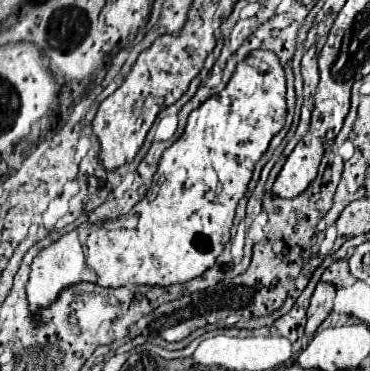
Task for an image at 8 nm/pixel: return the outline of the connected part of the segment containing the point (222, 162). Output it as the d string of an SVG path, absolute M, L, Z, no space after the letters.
M251 51L247 59L243 59L231 81L227 83L227 87L215 95L215 97L209 97L199 109L195 109L189 119L187 119L187 127L183 131L183 135L179 137L179 141L175 141L161 157L159 161L159 169L153 177L153 185L151 189L147 191L147 195L141 199L141 203L125 217L125 219L131 219L133 223L131 225L125 225L123 227L115 227L115 229L109 229L105 223L103 225L89 225L89 223L83 223L79 225L77 229L73 229L71 233L63 235L59 241L55 241L53 245L49 245L47 249L43 249L35 259L33 259L33 265L31 265L31 275L29 275L29 283L27 283L27 297L29 297L29 305L31 305L31 311L35 313L37 307L47 307L49 303L53 303L59 295L61 289L69 287L71 283L79 283L79 281L91 281L91 283L97 283L97 285L103 285L103 287L123 287L123 285L173 285L173 283L185 283L185 281L191 281L199 275L203 275L209 267L215 265L215 259L219 257L219 253L223 251L223 247L229 243L229 229L233 225L233 217L235 217L235 207L239 203L239 199L245 195L247 191L247 185L249 185L249 179L251 179L251 173L253 173L253 167L255 163L261 159L261 155L267 151L267 145L269 141L283 129L285 125L285 113L287 113L287 105L285 105L285 73L283 73L283 67L279 63L279 59L271 53L271 51Z

